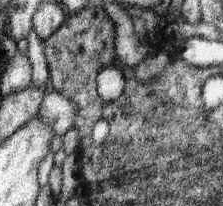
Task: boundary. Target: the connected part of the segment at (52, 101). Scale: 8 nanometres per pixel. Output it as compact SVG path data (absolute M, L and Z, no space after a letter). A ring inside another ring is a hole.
M54 90L44 95L44 102L38 111L37 118L46 121L55 130L56 135L63 136L68 130L75 128L76 111L78 106L70 98Z

